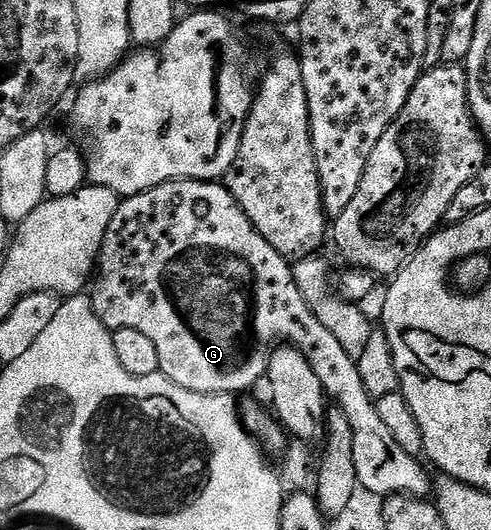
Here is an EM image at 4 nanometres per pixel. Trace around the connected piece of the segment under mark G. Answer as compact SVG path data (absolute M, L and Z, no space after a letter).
M179 180L165 182L148 192L140 192L136 196L119 201L116 212L112 216L112 224L108 224L108 232L102 241L102 251L98 254L96 277L92 282L92 290L94 286L92 301L96 316L111 332L120 328L136 328L136 332L151 338L152 344L156 347L156 353L160 356L159 371L165 374L168 380L180 384L180 388L188 388L192 392L241 395L241 390L250 390L258 381L261 383L265 379L266 369L270 363L270 354L274 351L275 346L279 344L293 346L294 349L301 352L304 360L308 360L308 364L312 364L312 372L316 372L316 376L326 392L327 399L334 401L335 398L338 401L335 403L342 409L344 416L348 416L348 424L352 424L352 460L356 464L359 486L363 486L369 492L383 496L404 494L412 498L426 498L429 495L430 478L426 475L425 468L418 463L419 459L415 455L404 452L404 448L400 448L400 444L396 444L396 440L392 440L392 432L388 432L384 420L380 420L377 401L371 398L368 389L360 378L357 361L354 361L352 356L348 356L348 353L344 352L343 345L332 336L331 332L328 332L327 328L324 328L324 324L310 310L309 304L301 295L300 288L296 286L291 267L287 258L280 252L276 252L276 248L272 248L272 244L268 244L268 240L264 240L264 236L260 236L260 232L256 232L256 228L240 208L240 204L236 204L236 200L221 181Z

